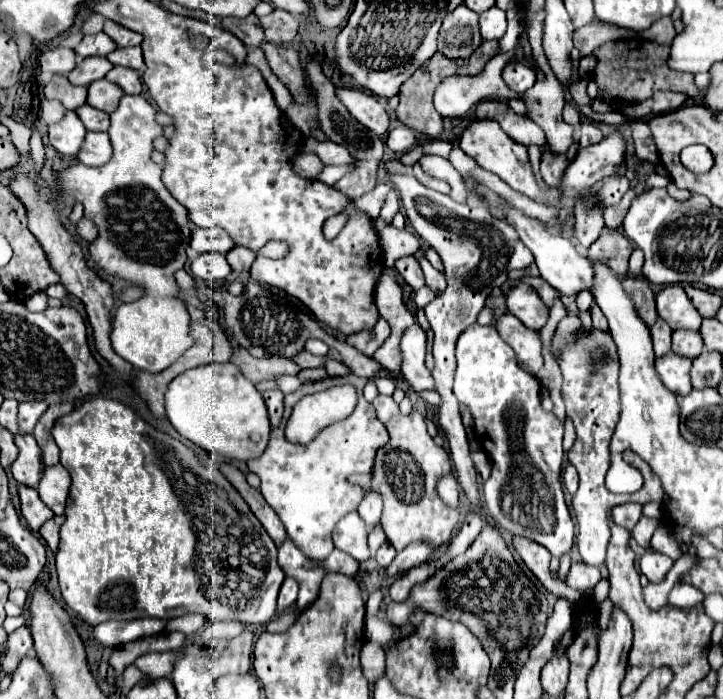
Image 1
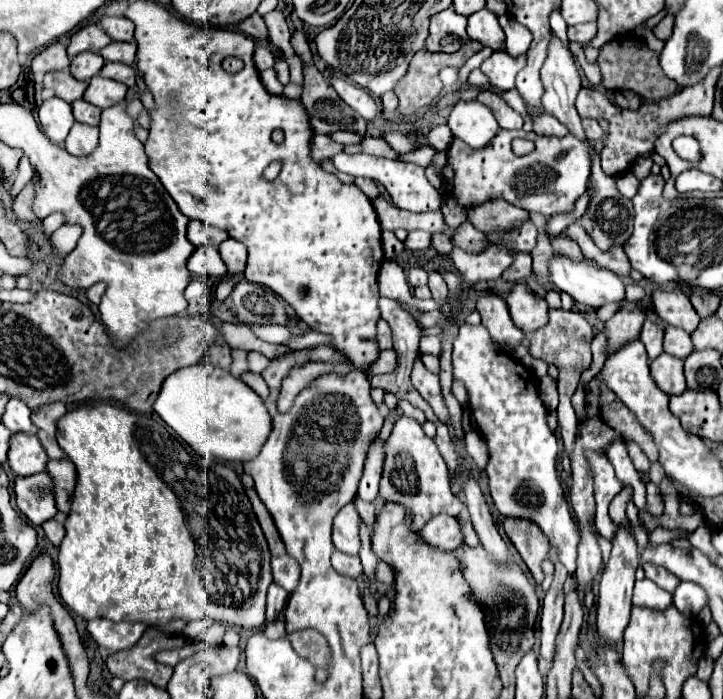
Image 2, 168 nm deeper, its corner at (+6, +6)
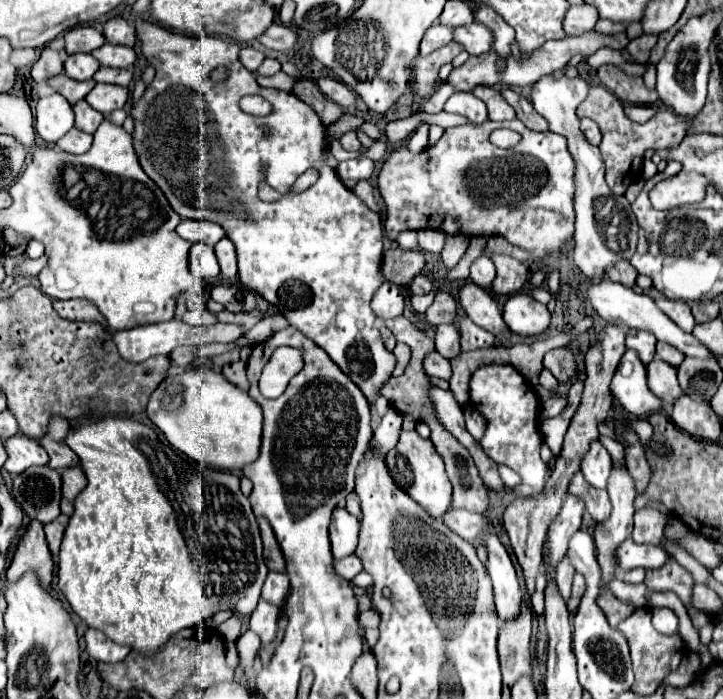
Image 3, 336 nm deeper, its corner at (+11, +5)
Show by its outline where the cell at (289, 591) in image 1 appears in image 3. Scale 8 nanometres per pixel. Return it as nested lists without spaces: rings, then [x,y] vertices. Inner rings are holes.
[[[264,599],[258,601],[250,617],[250,629],[260,637],[262,645],[270,645],[276,639],[278,615],[280,615],[280,609],[276,605],[268,605],[268,601]]]

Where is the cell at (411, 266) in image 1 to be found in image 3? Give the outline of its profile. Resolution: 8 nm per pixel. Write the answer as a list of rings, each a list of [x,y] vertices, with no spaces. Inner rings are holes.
[[[418,275],[418,277],[412,281],[410,287],[412,287],[410,291],[412,291],[414,295],[424,295],[424,293],[430,293],[430,291],[434,289],[432,281],[430,281],[426,275]]]

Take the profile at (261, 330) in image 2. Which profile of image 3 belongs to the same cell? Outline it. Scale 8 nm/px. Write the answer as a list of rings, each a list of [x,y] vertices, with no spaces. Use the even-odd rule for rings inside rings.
[[[170,319],[170,321],[162,321],[162,323],[152,323],[152,325],[142,325],[142,327],[134,327],[134,329],[126,329],[126,331],[116,331],[112,335],[118,353],[130,361],[130,363],[144,363],[146,359],[154,357],[154,355],[168,355],[172,349],[180,347],[180,345],[194,345],[194,347],[202,347],[208,343],[232,343],[242,335],[242,329],[238,325],[226,325],[226,323],[216,323],[210,327],[190,327],[186,323],[182,323],[180,319]]]

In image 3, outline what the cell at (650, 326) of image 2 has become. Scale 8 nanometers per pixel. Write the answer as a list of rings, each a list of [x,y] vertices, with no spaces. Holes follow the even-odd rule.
[[[628,331],[626,335],[626,349],[634,349],[644,365],[648,365],[656,351],[656,337],[648,331]]]

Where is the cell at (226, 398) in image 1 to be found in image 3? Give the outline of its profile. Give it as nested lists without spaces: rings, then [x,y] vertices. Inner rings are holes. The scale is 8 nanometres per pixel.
[[[196,367],[174,377],[166,377],[150,395],[146,413],[170,445],[198,463],[234,471],[258,457],[262,439],[260,405],[230,381],[224,381],[222,373],[216,373],[210,367]]]

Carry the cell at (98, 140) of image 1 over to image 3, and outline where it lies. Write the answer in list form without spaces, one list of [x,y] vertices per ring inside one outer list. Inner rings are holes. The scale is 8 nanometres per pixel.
[[[76,127],[72,131],[68,131],[58,143],[56,147],[60,147],[62,151],[68,151],[68,153],[86,153],[92,145],[92,135],[84,133],[84,131],[78,131]]]

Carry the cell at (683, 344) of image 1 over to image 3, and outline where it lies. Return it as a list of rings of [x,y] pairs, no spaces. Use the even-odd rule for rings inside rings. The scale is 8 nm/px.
[[[662,341],[656,345],[656,355],[658,355],[662,361],[670,363],[672,367],[678,367],[678,365],[684,361],[684,355],[682,355],[678,349],[674,349],[672,345],[662,343]]]

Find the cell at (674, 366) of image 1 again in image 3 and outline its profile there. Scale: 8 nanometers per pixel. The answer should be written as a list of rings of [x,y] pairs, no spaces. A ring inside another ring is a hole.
[[[658,357],[648,363],[648,387],[658,399],[668,405],[672,405],[682,395],[682,389],[676,379],[676,369],[660,361]]]

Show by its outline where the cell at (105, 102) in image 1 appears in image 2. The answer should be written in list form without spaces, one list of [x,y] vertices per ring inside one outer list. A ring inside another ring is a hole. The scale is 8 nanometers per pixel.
[[[93,76],[89,80],[89,86],[83,94],[83,98],[99,108],[109,108],[117,102],[121,102],[127,94],[127,88],[125,84],[117,82],[117,80],[109,80],[109,78],[103,78],[103,76]]]

